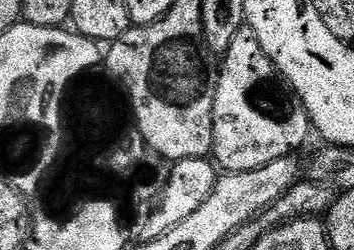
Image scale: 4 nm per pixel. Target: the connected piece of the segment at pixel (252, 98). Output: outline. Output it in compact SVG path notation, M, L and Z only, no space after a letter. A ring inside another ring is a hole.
M244 27L235 34L219 64L221 77L215 90L212 159L225 172L259 170L284 156L292 156L311 136L309 115L296 92L267 58L255 30Z

